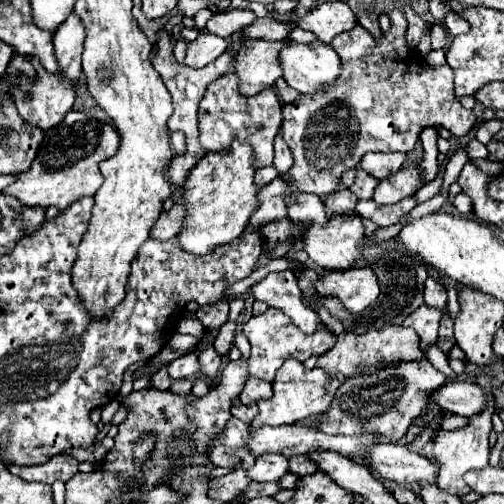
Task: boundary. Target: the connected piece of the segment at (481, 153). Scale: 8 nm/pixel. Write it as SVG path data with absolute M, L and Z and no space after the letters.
M477 139L471 140L466 150L470 160L480 158L486 159L488 154L486 146L483 143L479 142Z

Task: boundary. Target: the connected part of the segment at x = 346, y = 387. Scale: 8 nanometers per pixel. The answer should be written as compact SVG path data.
M425 358L383 368L371 376L359 376L359 380L345 380L337 390L329 412L325 412L317 424L331 434L375 432L389 440L401 440L427 406L427 396L439 388L437 382L447 382L447 376L435 370Z

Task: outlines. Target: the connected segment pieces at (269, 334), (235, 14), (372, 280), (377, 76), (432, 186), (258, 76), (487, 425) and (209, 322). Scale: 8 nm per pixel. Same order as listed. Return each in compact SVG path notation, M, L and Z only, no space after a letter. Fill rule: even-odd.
M269 308L265 314L253 316L247 324L245 324L245 336L249 338L251 344L251 360L249 360L249 376L273 382L275 372L283 366L283 362L287 358L295 358L299 362L307 360L309 356L321 356L327 350L331 350L337 342L337 336L331 332L329 326L319 324L317 332L313 334L305 334L303 330L299 330L289 316L285 316L283 310L279 308Z
M229 10L229 12L217 12L209 22L207 22L207 30L211 34L219 34L219 36L231 36L237 30L249 26L255 20L255 14L251 10Z
M375 262L351 268L347 272L327 272L317 280L315 288L321 296L337 296L349 312L365 310L381 294Z
M393 10L389 18L391 30L383 34L379 42L373 40L371 34L359 24L351 32L335 36L331 46L341 58L343 72L339 76L339 84L335 84L331 92L319 96L299 96L295 102L283 104L281 132L287 146L293 152L295 162L287 178L275 178L267 186L263 186L263 192L259 192L259 212L251 216L251 228L247 230L261 228L271 220L281 220L283 216L287 216L287 196L291 192L307 192L315 196L331 194L333 190L337 190L341 174L349 168L355 168L367 152L411 152L425 126L441 126L455 136L467 134L475 126L477 118L473 116L473 112L463 108L455 98L451 68L449 66L433 68L421 62L423 58L417 54L417 50L411 50L405 44L407 32L405 14L401 10Z
M439 166L437 176L435 176L431 182L427 182L427 184L425 184L417 194L415 194L417 202L425 202L425 200L433 198L433 196L439 192L439 188L441 188L441 184L443 184L443 172L445 172L445 168L443 168L443 166Z
M247 40L233 66L241 80L241 94L253 96L275 86L275 82L283 76L279 52L285 46L287 40Z
M483 412L483 416L473 416L469 420L469 426L465 428L459 428L459 430L453 430L453 432L445 432L445 430L439 430L437 436L435 436L435 446L433 446L433 452L437 456L439 462L443 462L443 466L439 468L439 478L437 478L437 486L443 490L443 492L449 492L449 494L457 494L457 496L465 496L471 492L471 488L465 484L463 480L463 474L467 470L473 470L473 468L485 468L489 464L489 432L491 432L491 414L493 412Z
M219 300L217 304L199 306L197 318L203 322L207 332L219 330L223 324L229 322L229 300Z

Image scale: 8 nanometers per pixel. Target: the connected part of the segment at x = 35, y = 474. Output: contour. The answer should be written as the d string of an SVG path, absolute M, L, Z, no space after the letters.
M53 456L49 462L39 464L39 466L17 466L9 464L7 466L11 474L27 480L27 482L43 482L43 484L53 484L55 480L67 482L79 472L79 462L69 458L69 456Z

